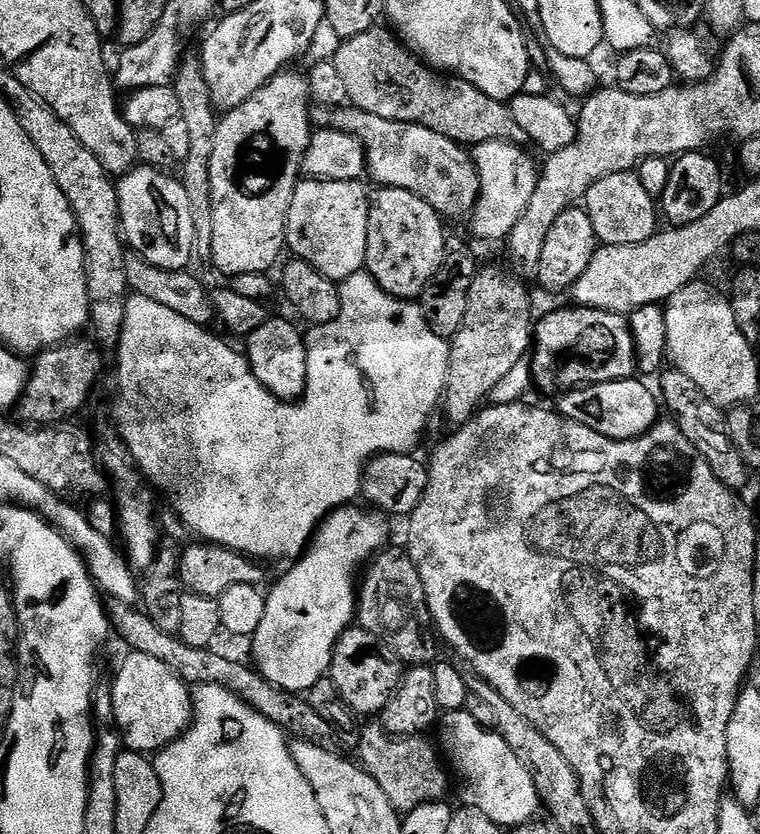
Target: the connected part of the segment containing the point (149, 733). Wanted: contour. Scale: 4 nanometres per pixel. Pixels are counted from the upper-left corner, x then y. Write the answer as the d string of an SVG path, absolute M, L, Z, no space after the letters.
M129 651L125 653L113 684L110 684L115 727L121 743L132 752L155 753L172 743L192 722L192 695L189 685L158 660Z

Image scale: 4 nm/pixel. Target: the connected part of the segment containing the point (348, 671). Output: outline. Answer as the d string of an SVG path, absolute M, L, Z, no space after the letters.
M359 626L349 627L347 632L343 632L332 651L330 678L334 686L338 686L338 694L344 703L357 717L372 718L380 713L400 684L401 675L400 661L387 651L381 650L376 636Z

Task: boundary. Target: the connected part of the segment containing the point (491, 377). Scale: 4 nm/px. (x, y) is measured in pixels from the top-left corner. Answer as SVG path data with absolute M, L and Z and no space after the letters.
M481 267L477 271L470 286L470 298L466 298L466 318L462 322L462 330L451 337L448 385L444 387L442 412L448 415L452 426L472 419L491 397L498 382L502 382L502 378L506 378L506 374L510 374L510 370L518 366L518 362L525 359L533 347L534 316L532 320L532 300L524 285L527 283L505 268Z

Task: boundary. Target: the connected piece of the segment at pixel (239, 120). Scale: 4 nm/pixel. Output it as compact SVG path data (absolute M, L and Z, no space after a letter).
M293 70L279 72L274 78L270 78L263 86L252 95L242 106L229 108L219 117L216 133L214 134L214 150L210 157L210 190L212 191L213 204L213 244L211 248L210 262L221 272L225 278L241 276L242 274L258 274L259 272L271 273L271 268L276 263L281 263L280 255L285 255L286 241L288 238L288 211L290 202L294 198L294 190L302 176L304 155L310 146L310 138L314 131L312 117L310 115L310 97L308 95L308 82L303 75L300 76Z

